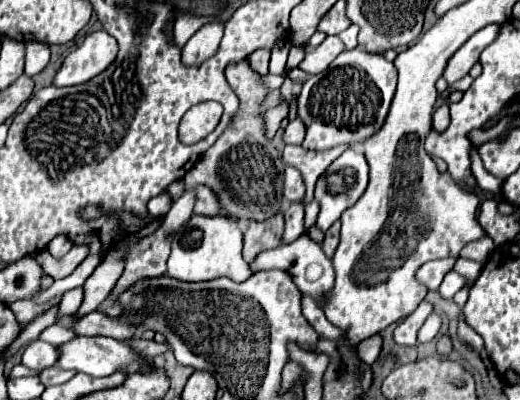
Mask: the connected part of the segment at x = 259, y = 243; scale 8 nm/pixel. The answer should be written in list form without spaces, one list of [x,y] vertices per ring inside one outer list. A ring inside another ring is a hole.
[[[278,213],[276,217],[270,217],[268,221],[262,221],[262,223],[250,221],[250,227],[244,235],[244,259],[246,259],[246,263],[252,263],[256,259],[256,253],[278,247],[282,243],[280,241],[282,233],[284,233],[282,213]]]

